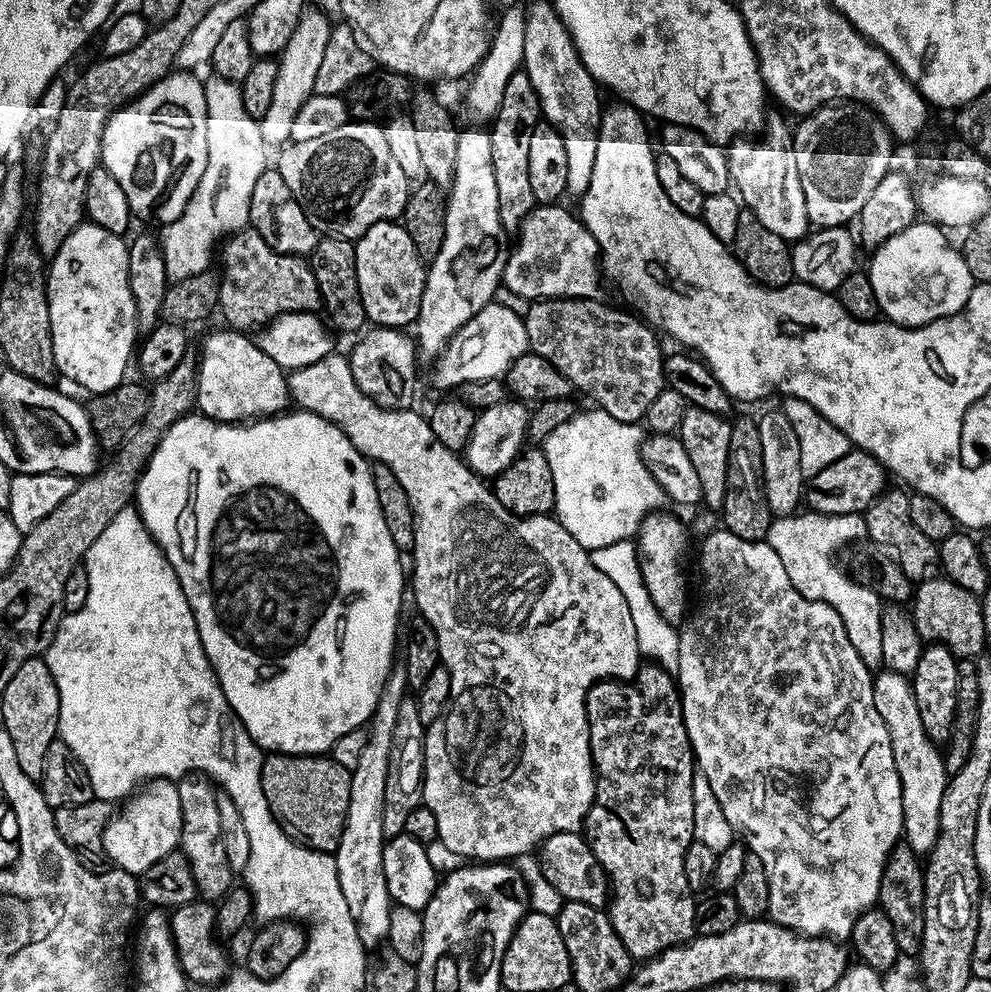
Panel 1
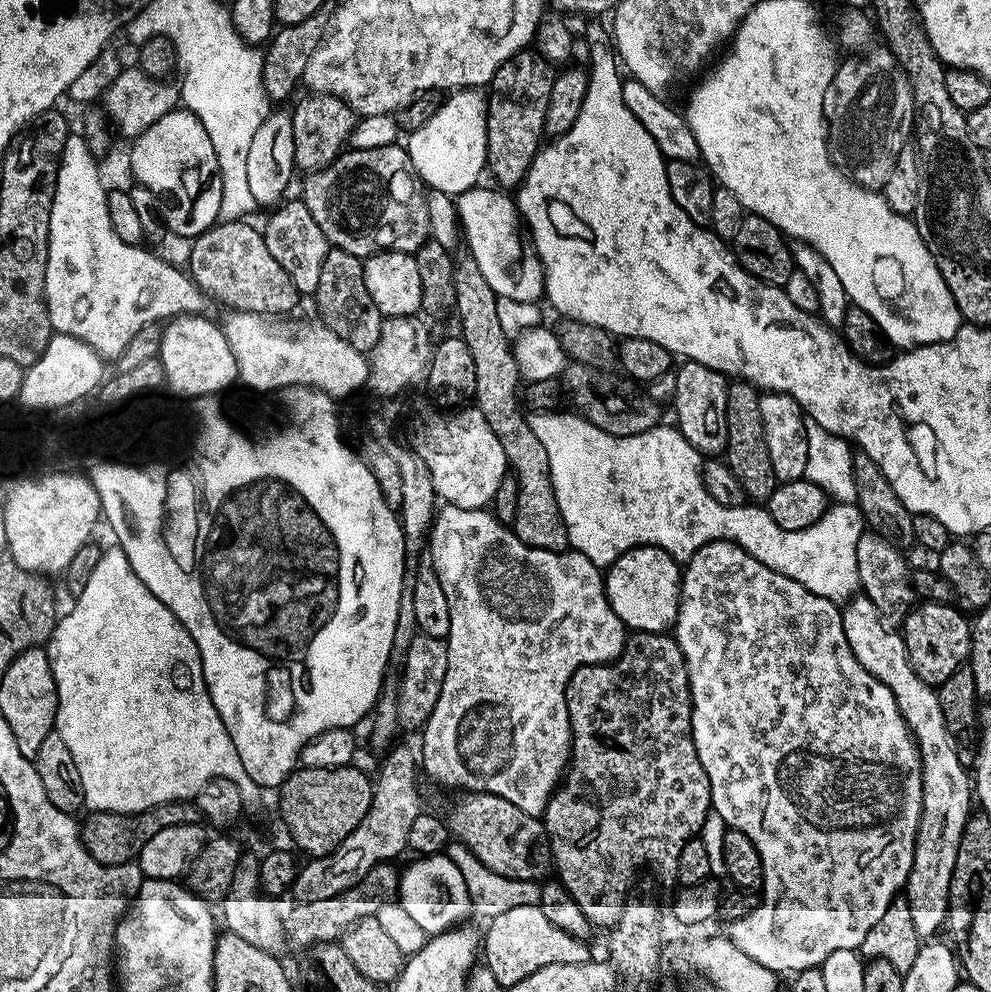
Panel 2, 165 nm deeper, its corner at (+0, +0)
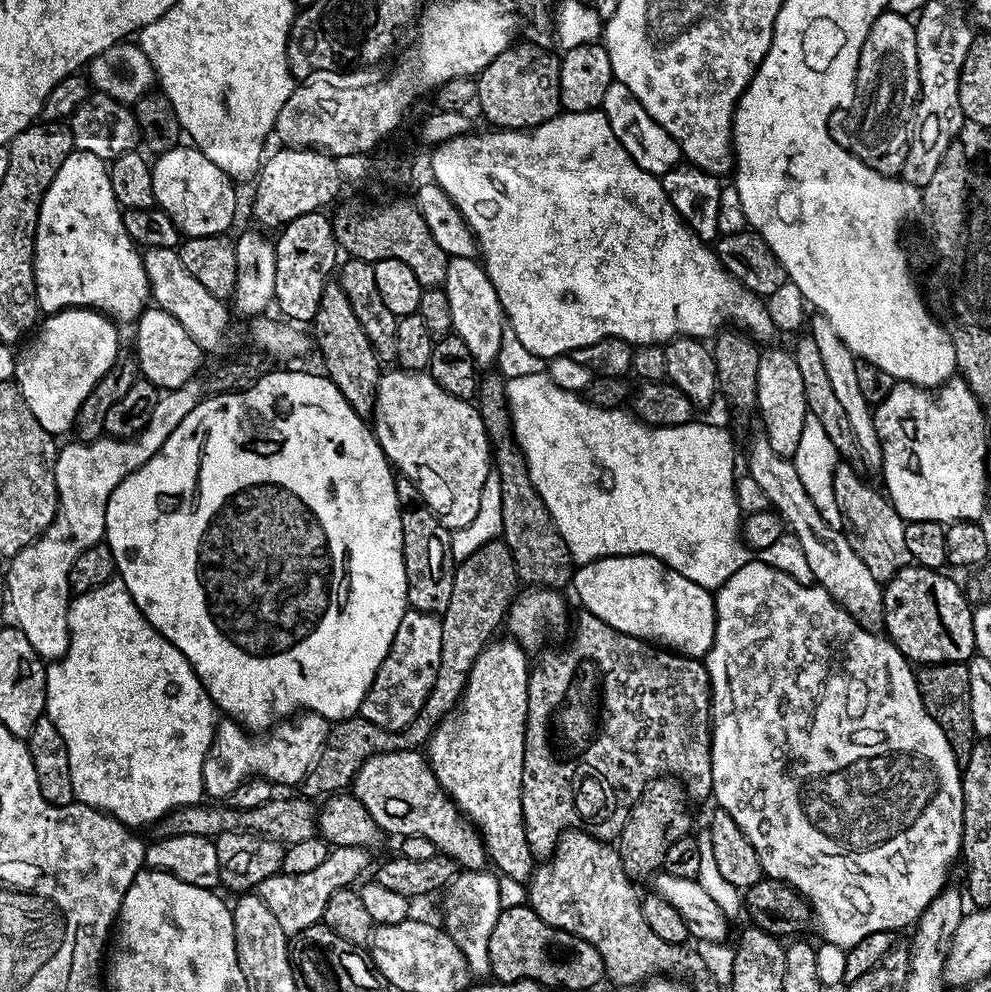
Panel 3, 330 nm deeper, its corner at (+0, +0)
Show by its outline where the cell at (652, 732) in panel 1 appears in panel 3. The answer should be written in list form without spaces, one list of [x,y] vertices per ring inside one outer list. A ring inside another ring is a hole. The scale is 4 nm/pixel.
[[[586,611],[575,617],[576,633],[572,636],[572,645],[565,652],[548,652],[540,661],[535,661],[528,678],[528,717],[526,718],[526,734],[524,735],[524,769],[522,770],[522,814],[526,842],[530,842],[530,850],[537,861],[543,862],[556,850],[561,835],[569,830],[589,832],[600,840],[615,841],[624,824],[628,821],[630,810],[638,802],[638,798],[653,780],[667,774],[684,785],[689,801],[709,799],[712,796],[712,693],[707,667],[699,659],[682,656],[678,652],[653,646],[647,640],[639,640],[630,634],[622,634],[622,630],[614,630],[602,618]]]

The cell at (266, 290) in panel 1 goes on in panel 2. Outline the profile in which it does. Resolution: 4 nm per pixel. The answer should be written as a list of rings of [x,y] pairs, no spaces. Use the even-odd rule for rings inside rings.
[[[244,220],[217,222],[191,241],[187,271],[193,284],[205,297],[221,300],[226,308],[238,312],[288,314],[296,304],[298,293],[290,274],[274,262],[266,250],[263,231]]]

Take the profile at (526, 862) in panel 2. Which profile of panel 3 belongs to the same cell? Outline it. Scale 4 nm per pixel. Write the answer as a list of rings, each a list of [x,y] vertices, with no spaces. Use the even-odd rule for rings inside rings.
[[[406,749],[394,753],[374,753],[362,762],[352,780],[350,792],[358,798],[358,802],[362,802],[362,806],[366,806],[366,814],[374,818],[381,833],[389,832],[395,838],[430,838],[437,853],[456,861],[461,869],[480,870],[485,867],[486,849],[476,825],[465,817],[451,796],[441,788],[423,751]]]

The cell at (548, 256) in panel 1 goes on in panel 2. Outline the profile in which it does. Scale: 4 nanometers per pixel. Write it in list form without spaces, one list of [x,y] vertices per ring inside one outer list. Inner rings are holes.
[[[484,187],[466,190],[454,200],[467,251],[471,252],[478,270],[482,270],[482,278],[490,282],[490,290],[494,290],[497,297],[524,303],[539,301],[544,296],[544,267],[536,257],[535,247],[526,242],[525,233],[524,236],[520,233],[522,217],[515,199],[495,187]]]

